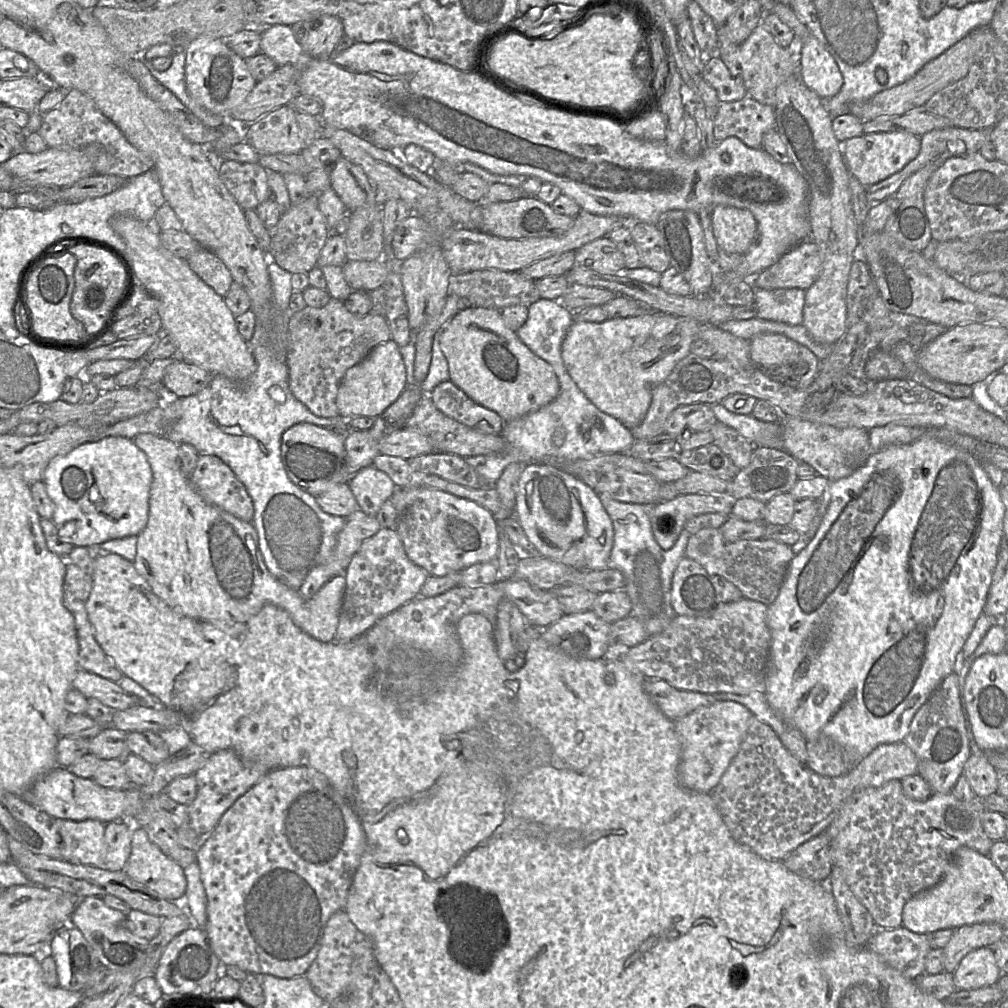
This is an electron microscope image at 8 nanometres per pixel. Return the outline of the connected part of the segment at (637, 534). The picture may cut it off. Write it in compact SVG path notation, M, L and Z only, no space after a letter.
M604 493L598 494L614 529L614 542L610 554L610 567L619 570L626 579L624 590L630 598L630 616L639 619L649 636L663 631L677 615L671 604L673 574L683 557L691 536L684 529L669 550L662 549L654 538L650 512L654 505L632 504L614 500Z

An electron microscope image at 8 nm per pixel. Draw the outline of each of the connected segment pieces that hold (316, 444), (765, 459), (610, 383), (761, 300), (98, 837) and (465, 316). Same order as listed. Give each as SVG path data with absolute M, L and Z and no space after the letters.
M307 423L288 428L281 437L281 461L289 479L305 492L318 496L333 486L348 483L345 435L335 430Z
M755 447L750 464L729 482L727 496L732 500L751 498L766 503L774 496L789 493L799 479L798 461L784 450Z
M654 310L644 314L625 318L607 319L604 322L573 322L568 329L561 346L561 357L564 366L583 394L602 412L620 421L629 430L638 426L645 418L651 404L652 390L663 382L672 372L674 367L690 353L691 344L697 339L698 330L701 326L697 320L690 317L675 316Z
M753 286L756 317L763 320L801 325L805 291L798 288L766 290Z
M56 819L56 827L62 838L61 860L75 865L103 868L107 853L105 825L95 819L83 821Z
M466 308L445 325L440 336L450 381L476 403L495 411L504 423L525 416L551 403L559 394L559 382L549 363L536 356L504 322L500 310Z

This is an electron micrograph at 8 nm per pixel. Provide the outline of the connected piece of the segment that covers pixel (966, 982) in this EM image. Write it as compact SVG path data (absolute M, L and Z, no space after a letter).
M990 947L969 952L953 972L957 990L973 990L995 985L1002 972Z

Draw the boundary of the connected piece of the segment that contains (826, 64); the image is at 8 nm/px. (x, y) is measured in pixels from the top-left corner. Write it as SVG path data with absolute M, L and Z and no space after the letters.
M813 36L795 44L798 75L803 83L824 100L835 96L843 85L842 73L832 55Z

